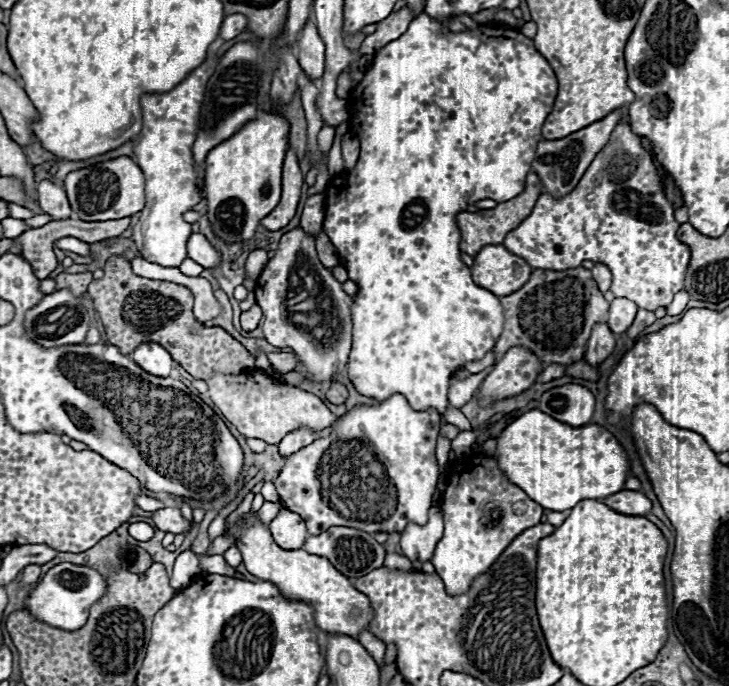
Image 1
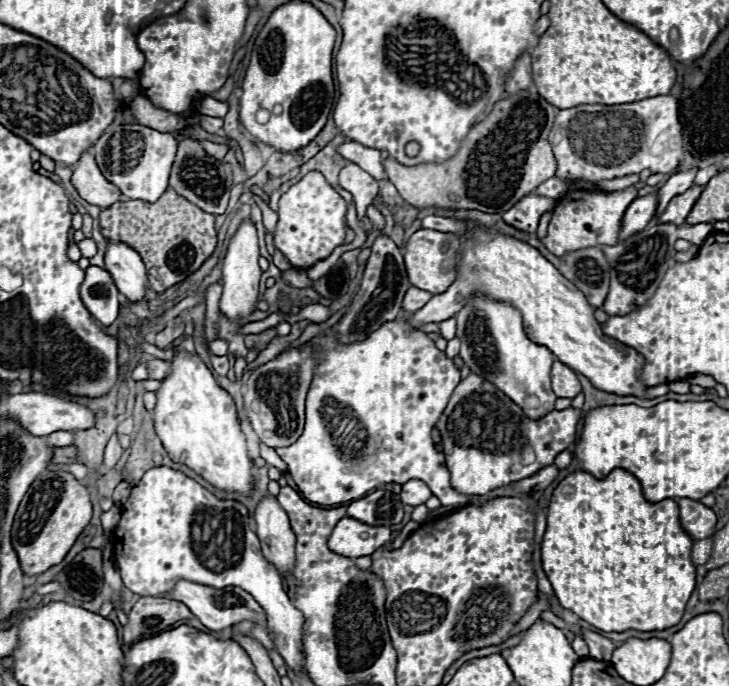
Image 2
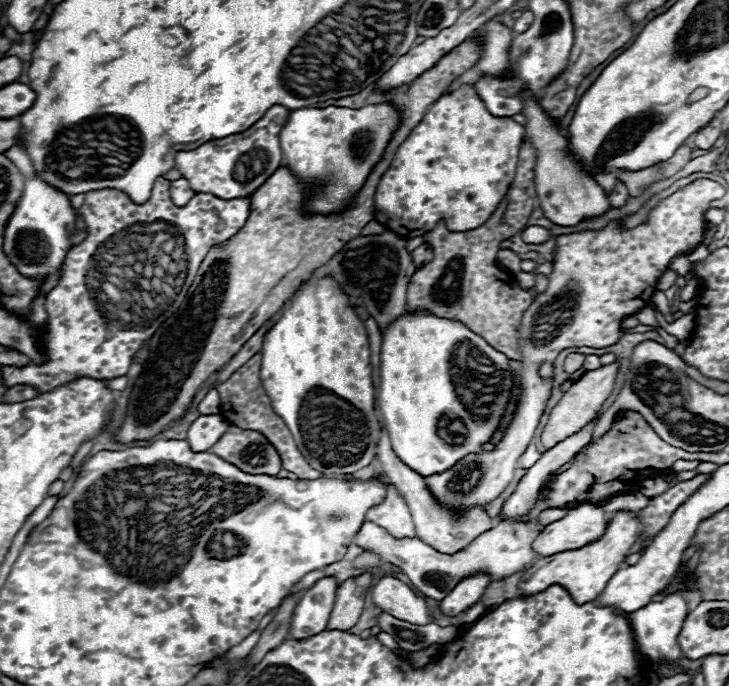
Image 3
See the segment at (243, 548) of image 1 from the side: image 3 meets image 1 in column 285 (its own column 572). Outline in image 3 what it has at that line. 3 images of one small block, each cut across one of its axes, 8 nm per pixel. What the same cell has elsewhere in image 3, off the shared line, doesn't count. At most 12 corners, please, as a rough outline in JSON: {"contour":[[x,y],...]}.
{"contour":[[614,512],[600,540],[536,560],[524,596],[560,584],[592,602],[640,534],[636,512]]}

